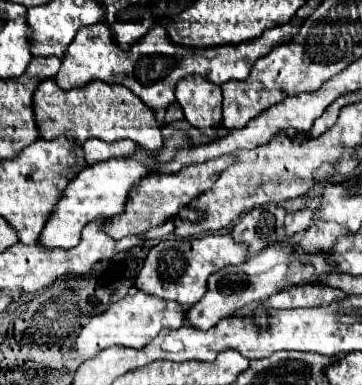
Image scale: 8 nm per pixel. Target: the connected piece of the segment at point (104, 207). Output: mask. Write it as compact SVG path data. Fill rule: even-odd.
M175 132L165 142L163 154L159 154L157 158L151 158L145 150L139 150L133 158L113 158L113 160L99 162L93 166L85 166L85 170L81 170L81 174L77 174L77 178L73 178L73 182L69 182L67 188L63 190L63 196L57 202L57 206L53 208L49 222L45 222L45 228L43 228L37 244L41 244L43 248L73 248L73 246L77 246L77 242L81 240L83 226L93 222L93 218L107 220L107 218L121 214L121 210L125 208L125 202L127 202L125 198L127 198L131 186L137 184L145 174L149 174L149 166L165 164L175 156L177 150L183 150L189 146L191 146L191 142L187 140L187 136L181 132Z

